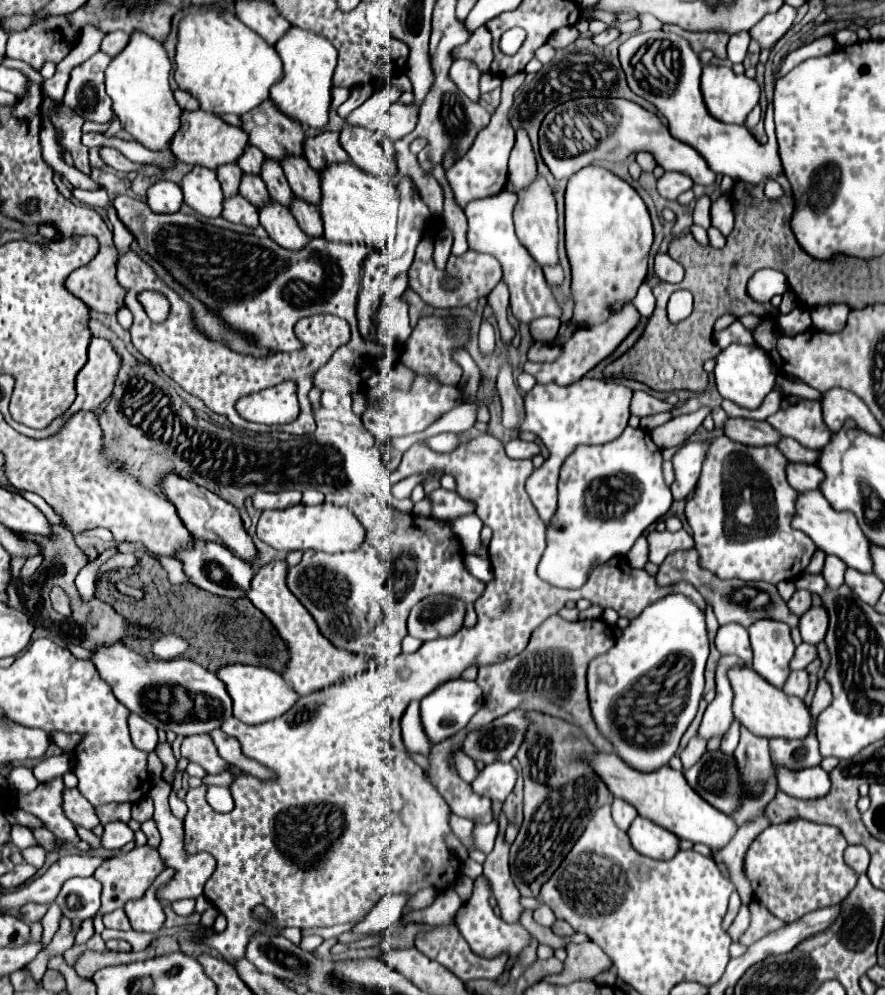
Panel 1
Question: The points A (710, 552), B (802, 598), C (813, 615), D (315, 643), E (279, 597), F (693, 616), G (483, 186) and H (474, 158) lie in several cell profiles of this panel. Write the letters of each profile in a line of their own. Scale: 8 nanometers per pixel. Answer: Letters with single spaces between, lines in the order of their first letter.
A
B
C
D E
F
G H

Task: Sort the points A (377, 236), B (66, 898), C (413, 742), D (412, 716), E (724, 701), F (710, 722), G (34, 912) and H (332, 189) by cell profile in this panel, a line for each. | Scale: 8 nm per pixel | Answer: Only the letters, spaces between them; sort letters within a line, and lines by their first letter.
A H
B
C D
E F
G

